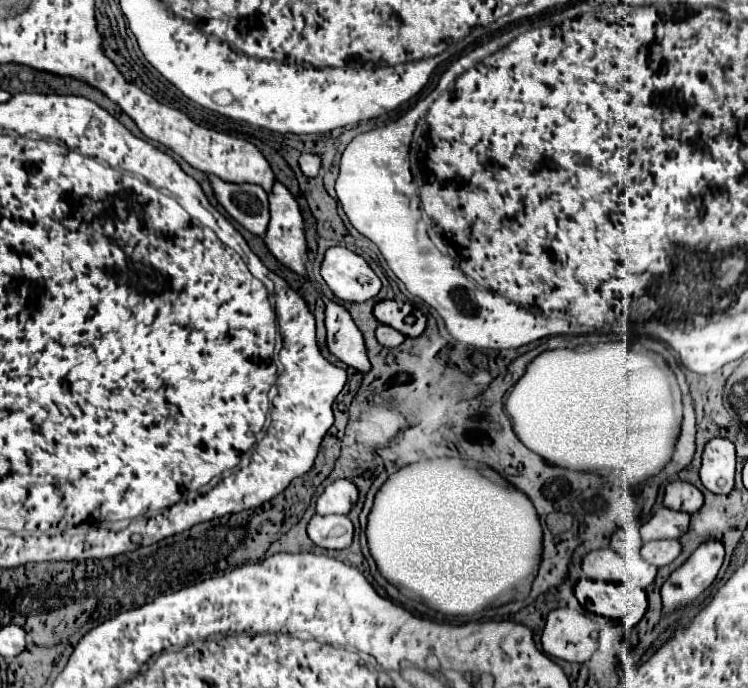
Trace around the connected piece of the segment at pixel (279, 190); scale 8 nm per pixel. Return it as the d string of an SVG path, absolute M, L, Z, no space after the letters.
M280 182L274 184L274 190L268 198L270 224L264 234L264 242L282 264L286 264L296 274L306 276L306 238L298 202Z

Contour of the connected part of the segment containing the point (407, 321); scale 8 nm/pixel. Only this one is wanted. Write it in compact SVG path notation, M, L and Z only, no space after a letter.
M380 300L374 304L374 316L378 322L396 328L404 336L420 336L426 328L426 316L408 302Z

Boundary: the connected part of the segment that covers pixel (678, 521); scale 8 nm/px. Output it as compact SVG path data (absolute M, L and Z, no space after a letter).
M658 508L652 518L642 524L640 534L642 540L662 540L662 538L680 538L682 532L686 532L690 522L690 516L686 512L670 510L670 508Z

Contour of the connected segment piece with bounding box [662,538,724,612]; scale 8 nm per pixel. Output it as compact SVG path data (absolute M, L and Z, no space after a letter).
M716 538L704 540L690 558L676 568L662 586L664 612L672 612L698 598L716 578L724 560L724 544Z

